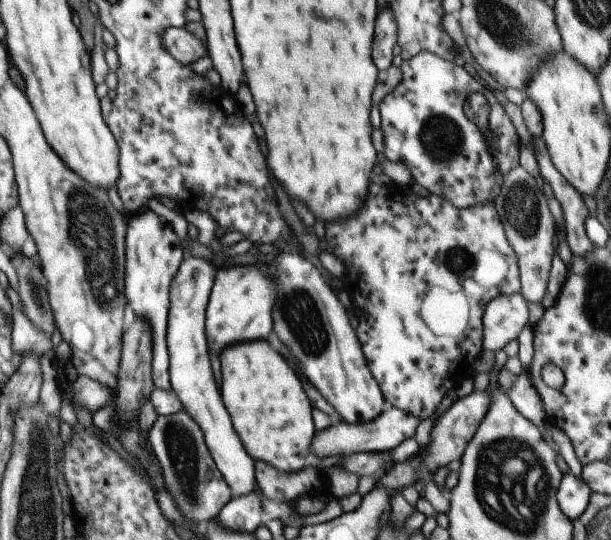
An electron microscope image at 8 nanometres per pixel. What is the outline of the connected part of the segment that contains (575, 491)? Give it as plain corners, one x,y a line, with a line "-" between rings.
565,473
557,488
557,502
565,516
573,522
579,518
590,501
592,490
582,477
574,476
572,473

